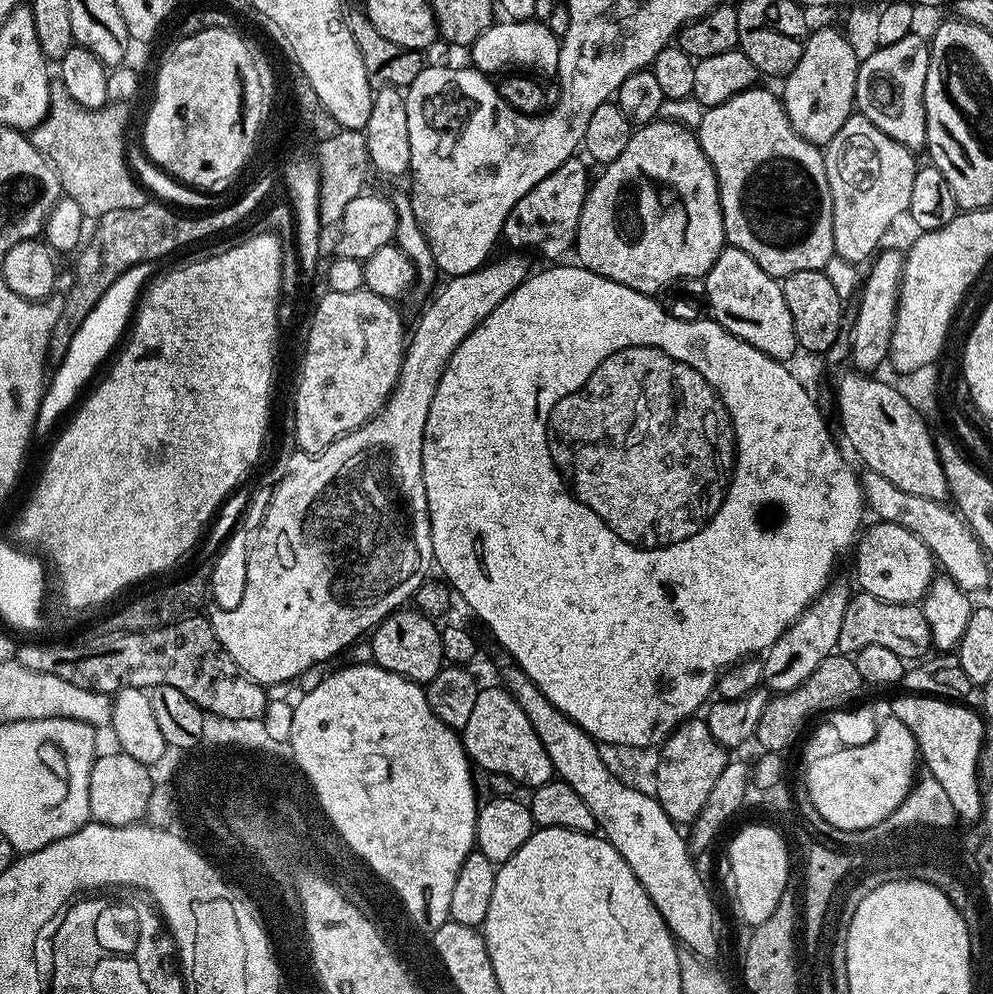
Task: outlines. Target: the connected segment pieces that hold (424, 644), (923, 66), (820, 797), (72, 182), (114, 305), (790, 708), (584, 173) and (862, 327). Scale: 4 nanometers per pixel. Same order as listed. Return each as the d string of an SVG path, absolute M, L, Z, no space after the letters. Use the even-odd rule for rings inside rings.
M404 606L388 615L370 633L375 664L418 685L426 686L445 667L442 638L437 621L412 606Z
M917 33L907 35L888 47L877 47L876 52L861 61L855 82L855 107L900 145L913 150L926 146L925 82L929 69L929 43Z
M892 715L879 726L874 738L865 745L844 747L834 754L813 759L810 764L806 785L814 809L818 810L832 830L841 828L847 834L853 834L882 822L898 810L899 804L906 798L918 776L918 749L914 734L910 734L910 730L906 730L906 726L902 726L902 722L898 722L898 718Z
M56 78L52 80L52 85L50 86L50 106L48 107L46 118L37 126L37 128L33 128L30 133L30 139L33 146L52 163L52 169L58 174L61 193L70 198L74 198L74 202L78 202L78 206L82 206L85 217L99 218L106 214L110 214L110 210L130 210L131 208L137 208L146 203L145 189L138 183L137 178L133 175L133 171L130 169L126 159L124 127L128 124L128 110L130 110L128 104L113 104L111 102L105 104L102 108L83 108L82 106L78 106L78 102L74 102L74 98L70 98L70 93L66 91L66 86L62 86L62 82Z
M151 263L139 264L126 270L112 283L110 290L106 290L106 294L102 294L102 298L94 306L94 310L90 310L86 314L82 326L78 326L78 330L74 333L74 342L70 342L70 350L66 350L66 358L55 368L47 381L44 396L40 399L40 409L36 415L34 432L37 437L46 435L55 426L56 419L64 411L67 413L77 403L78 397L85 391L84 383L95 374L96 367L104 359L107 361L113 355L114 349L121 343L126 332L124 312L130 311L129 313L131 313L137 307L138 297L141 295L142 289L157 275L156 268L157 265ZM112 347L114 347L113 352ZM76 395L78 395L77 400Z
M830 655L796 689L781 692L769 699L766 710L762 710L762 718L758 722L755 743L760 743L759 747L766 752L787 753L787 748L799 738L800 731L807 726L811 716L816 716L819 712L828 714L851 705L851 700L860 691L865 691L865 688L862 674L858 674L858 666L851 655Z
M580 158L568 160L554 174L542 178L538 186L534 186L510 210L504 223L503 243L508 243L512 250L528 250L537 248L548 262L556 262L559 256L573 251L576 243L578 222L582 218L582 206L588 197L590 175L588 168Z
M881 251L871 261L864 280L864 290L860 294L860 306L856 310L856 321L850 335L850 364L855 371L865 374L875 373L880 363L888 360L890 338L894 334L896 307L900 301L900 279L904 269L904 256L896 252Z

